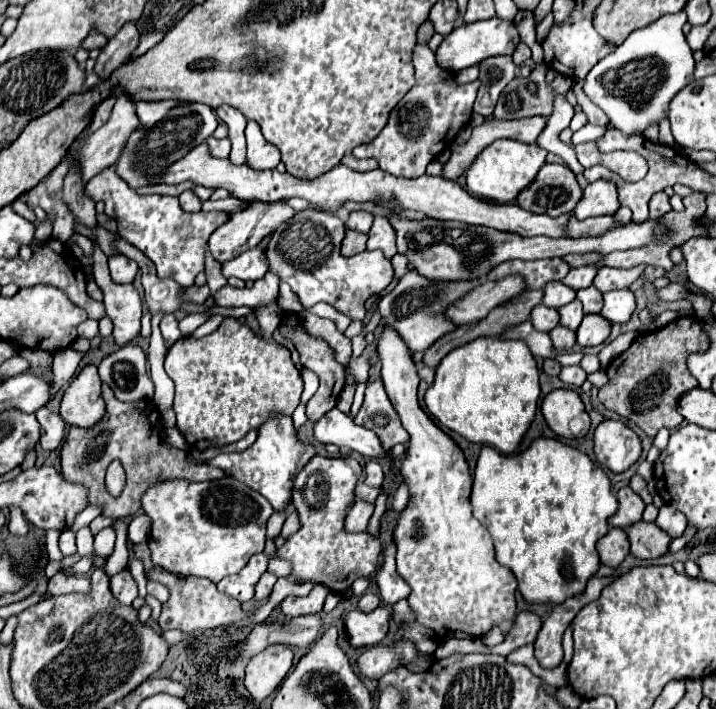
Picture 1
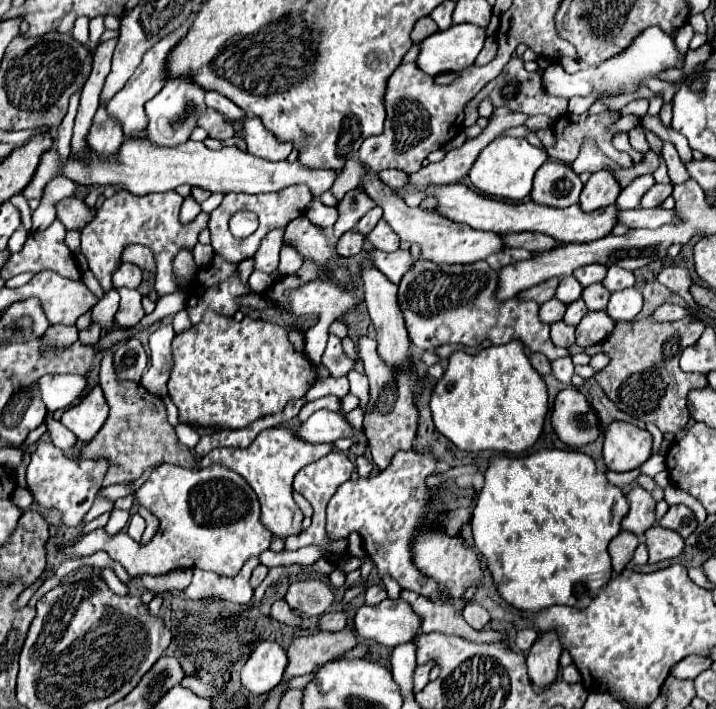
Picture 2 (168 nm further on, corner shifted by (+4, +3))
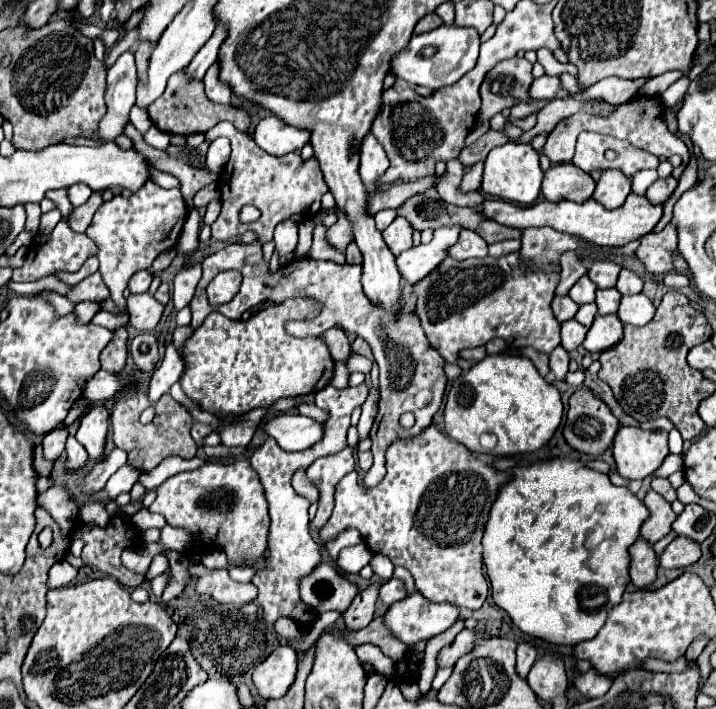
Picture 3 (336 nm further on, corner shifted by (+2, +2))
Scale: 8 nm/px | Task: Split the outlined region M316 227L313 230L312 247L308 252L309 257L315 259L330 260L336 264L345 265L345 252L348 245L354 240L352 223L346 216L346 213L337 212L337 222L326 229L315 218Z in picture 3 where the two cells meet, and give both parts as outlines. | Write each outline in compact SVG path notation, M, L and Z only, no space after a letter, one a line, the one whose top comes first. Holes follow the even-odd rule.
M337 212L337 222L326 229L325 239L330 246L333 246L339 252L346 252L348 245L354 240L352 223L350 223L346 213Z
M318 217L315 218L316 227L313 230L313 241L312 247L308 252L309 257L315 259L330 260L331 262L336 262L336 264L345 265L345 253L339 252L333 246L328 244L325 239L326 228L319 221Z

